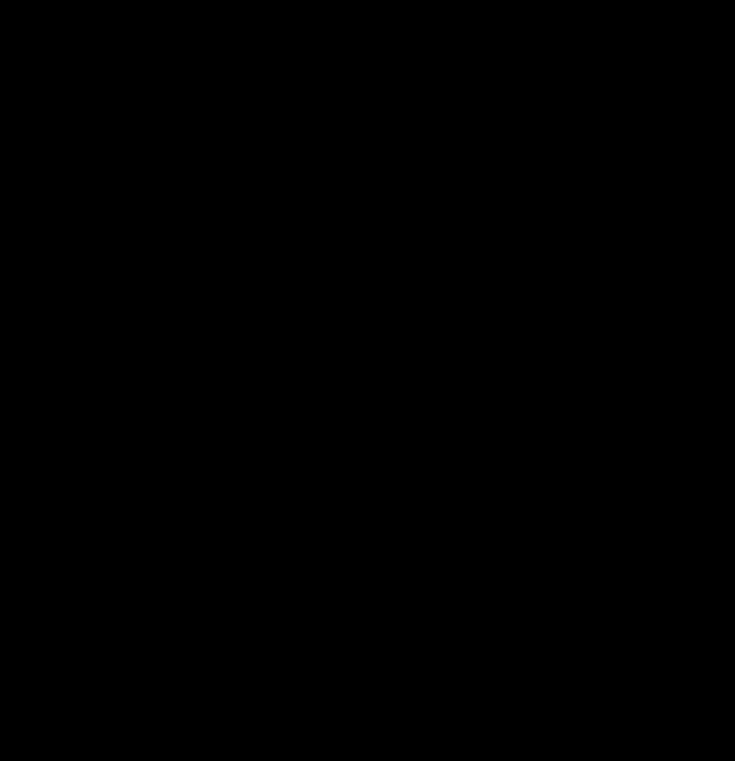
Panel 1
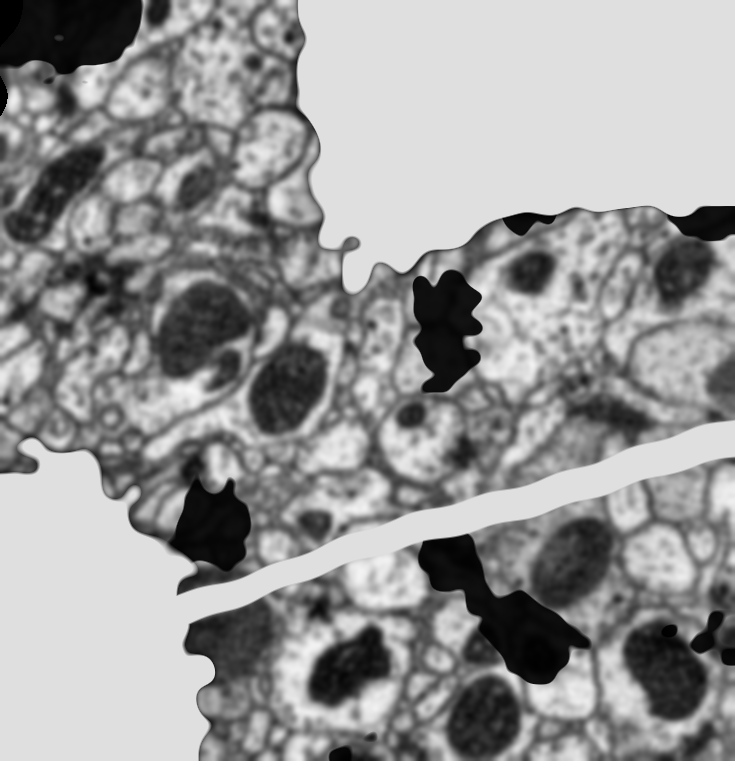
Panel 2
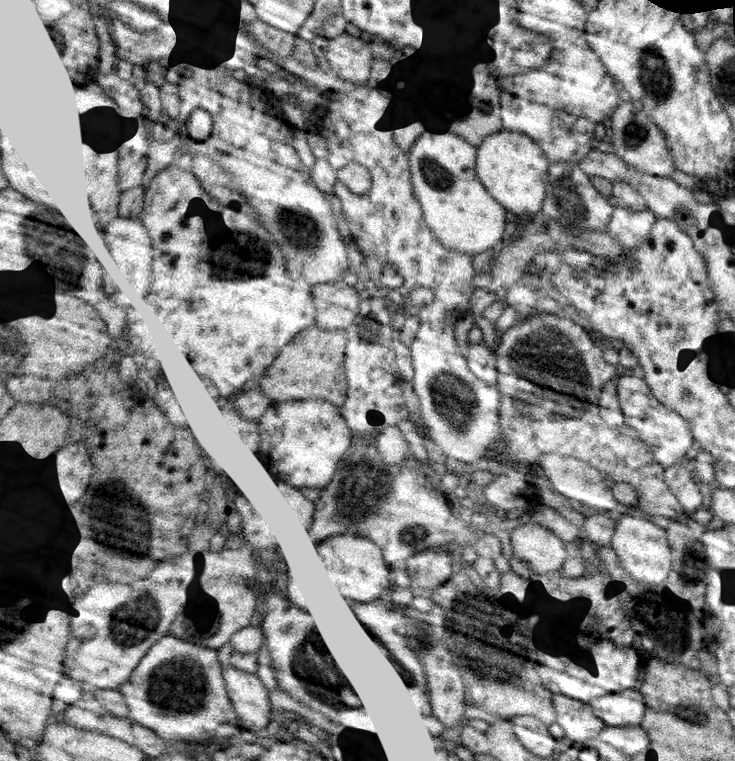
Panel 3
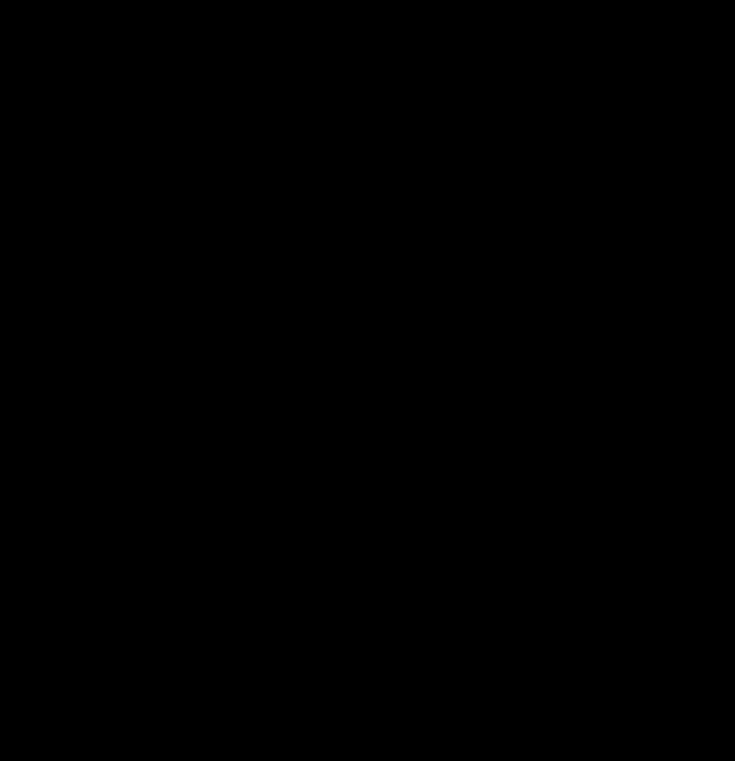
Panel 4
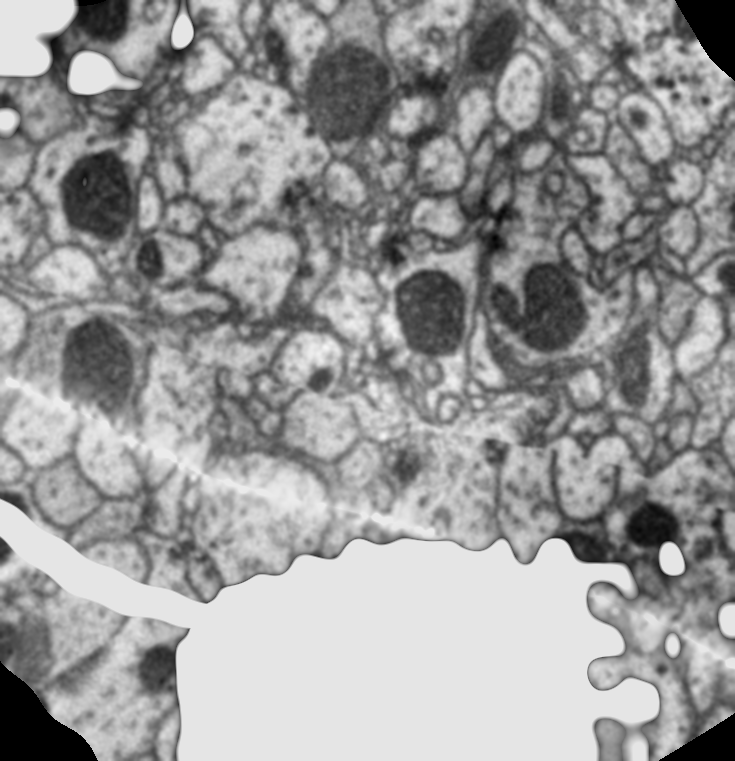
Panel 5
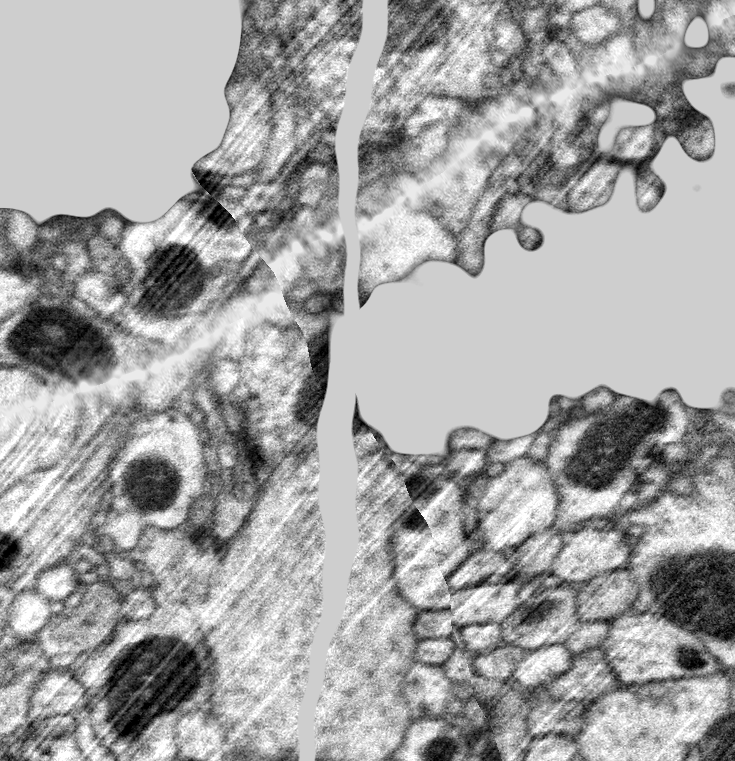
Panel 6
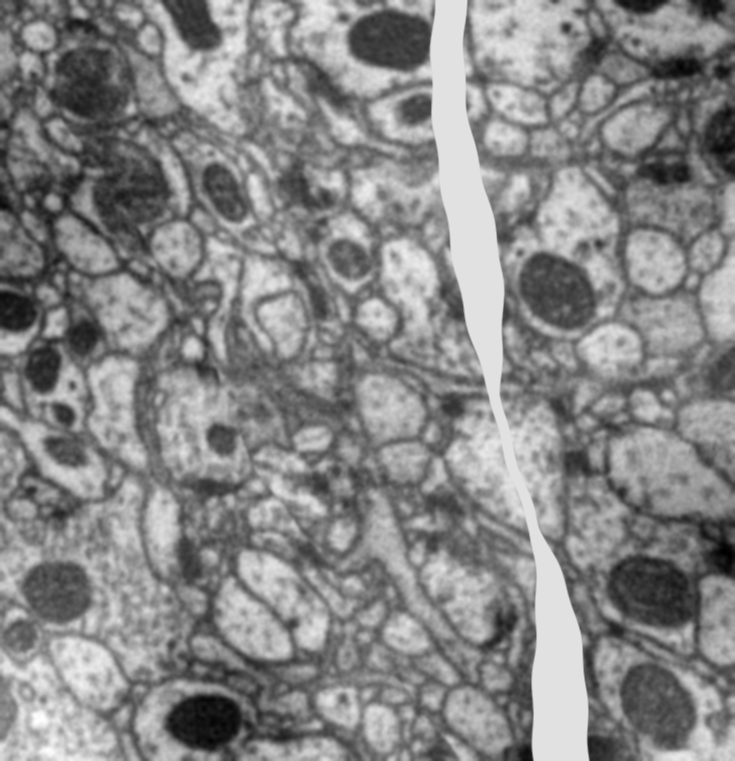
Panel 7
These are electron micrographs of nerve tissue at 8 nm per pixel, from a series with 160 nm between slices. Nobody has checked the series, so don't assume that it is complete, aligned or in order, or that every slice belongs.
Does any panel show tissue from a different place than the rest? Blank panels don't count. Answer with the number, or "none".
6

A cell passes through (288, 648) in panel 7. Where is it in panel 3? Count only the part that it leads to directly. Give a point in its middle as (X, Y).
(513, 167)

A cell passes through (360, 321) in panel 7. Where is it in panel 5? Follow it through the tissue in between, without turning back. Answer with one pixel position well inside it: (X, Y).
(309, 367)

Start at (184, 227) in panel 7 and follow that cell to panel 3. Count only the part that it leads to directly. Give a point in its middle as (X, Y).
(544, 551)

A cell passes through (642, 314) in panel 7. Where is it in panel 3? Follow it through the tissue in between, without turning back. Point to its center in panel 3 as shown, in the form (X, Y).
(27, 438)

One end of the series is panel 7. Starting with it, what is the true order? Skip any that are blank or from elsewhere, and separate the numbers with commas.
7, 5, 2, 3

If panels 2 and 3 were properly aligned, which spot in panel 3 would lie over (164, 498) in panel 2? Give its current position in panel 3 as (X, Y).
(560, 530)

